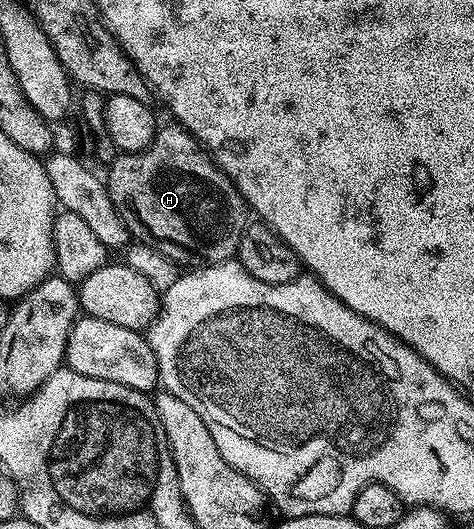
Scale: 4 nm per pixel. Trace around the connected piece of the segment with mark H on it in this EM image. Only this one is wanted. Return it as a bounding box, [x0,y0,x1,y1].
[105,126,249,265]

